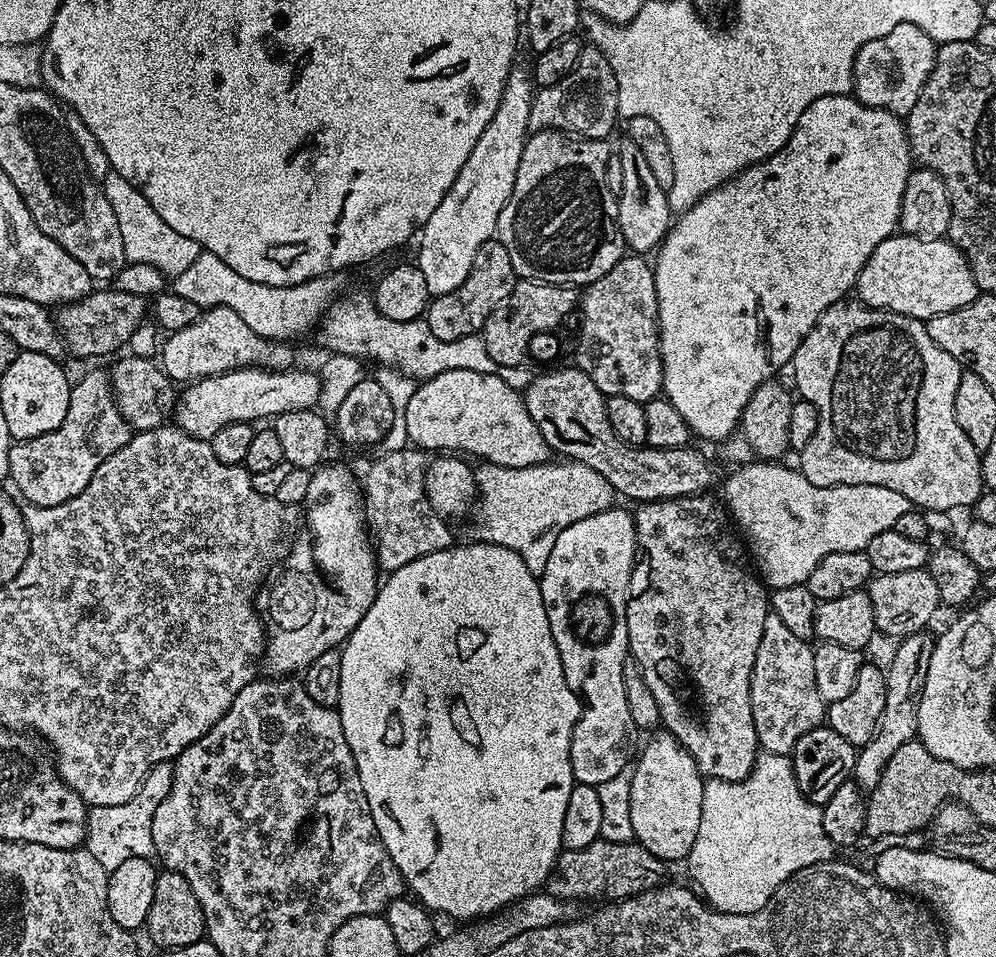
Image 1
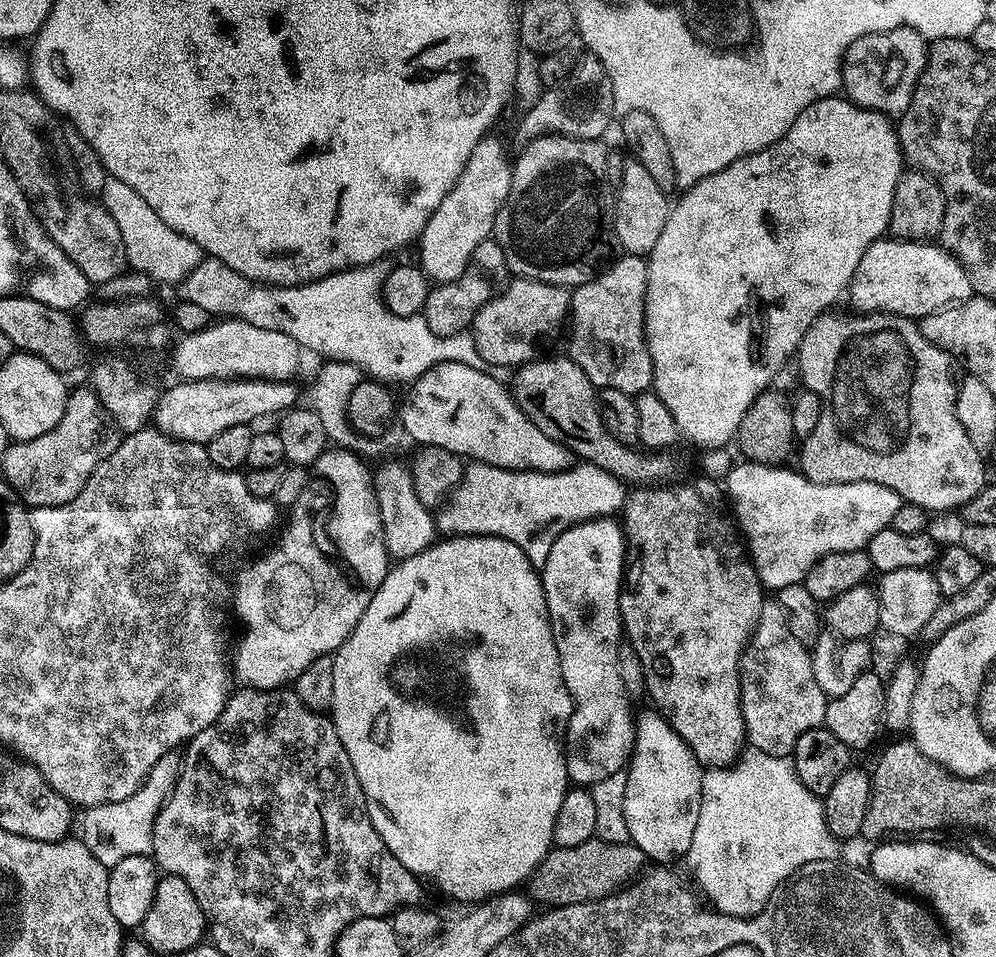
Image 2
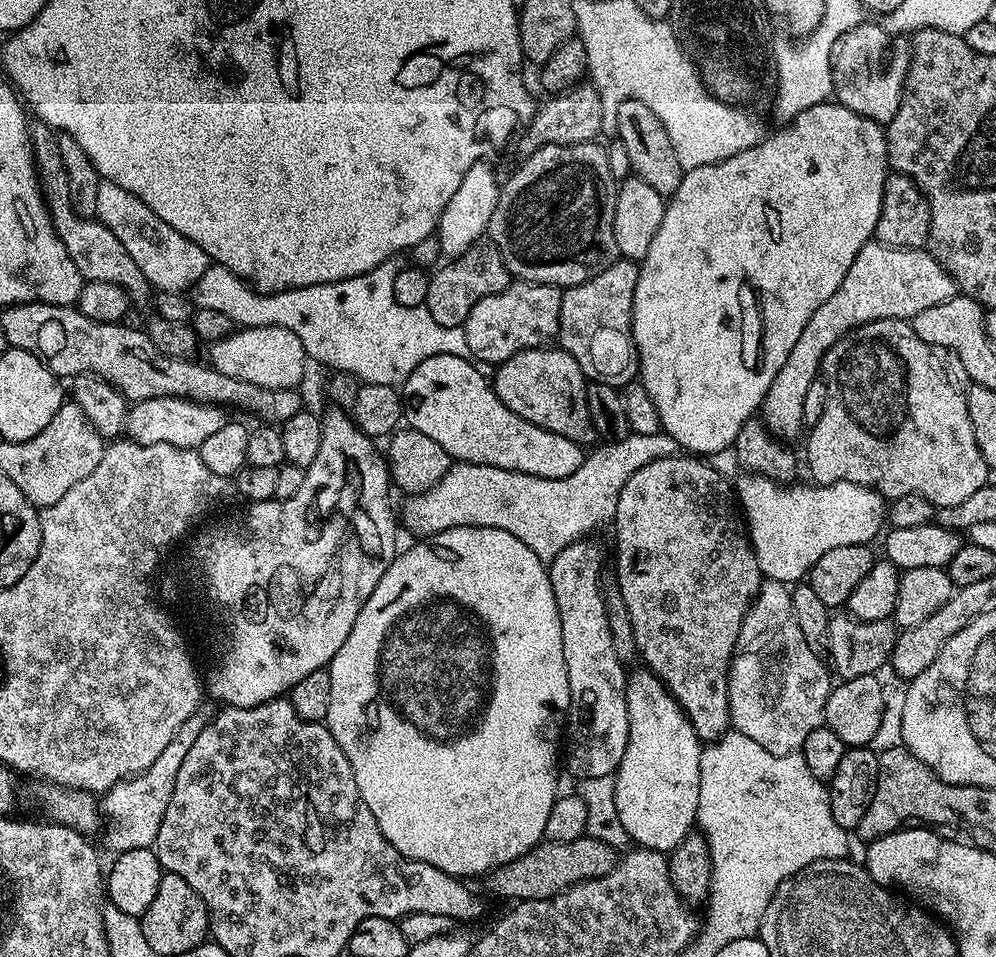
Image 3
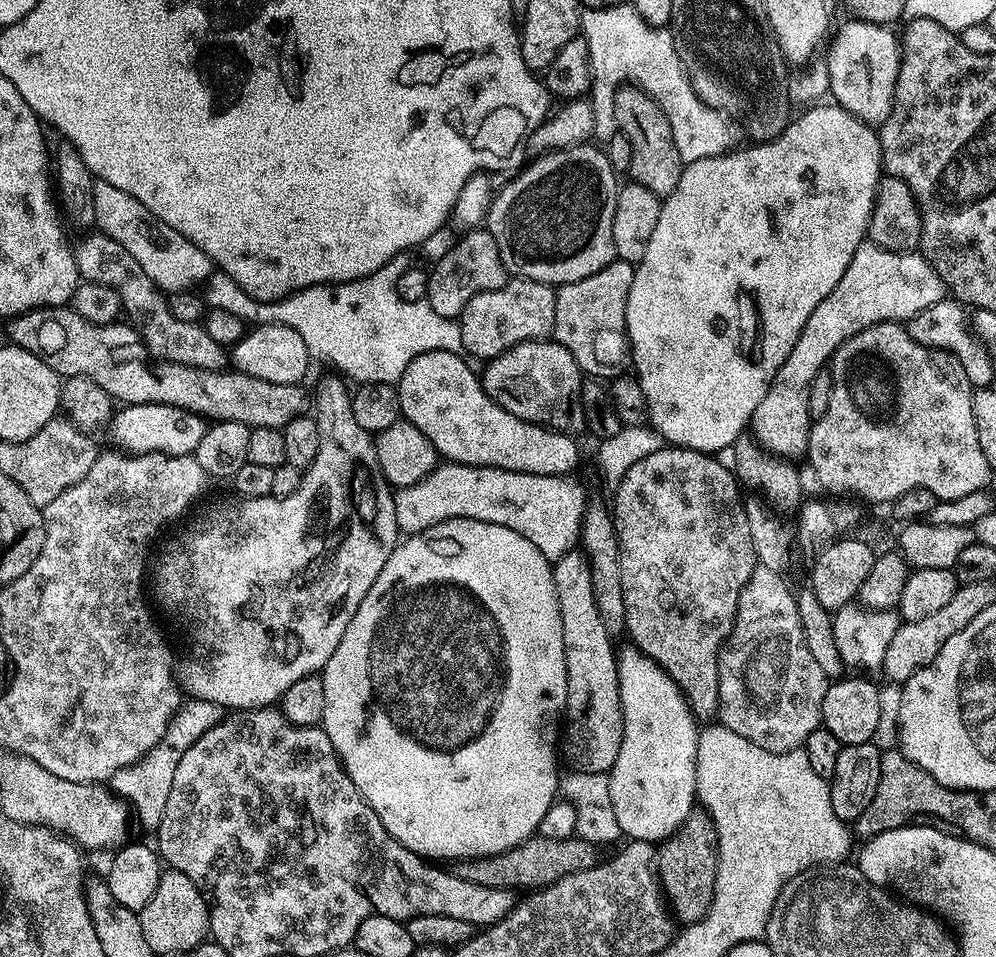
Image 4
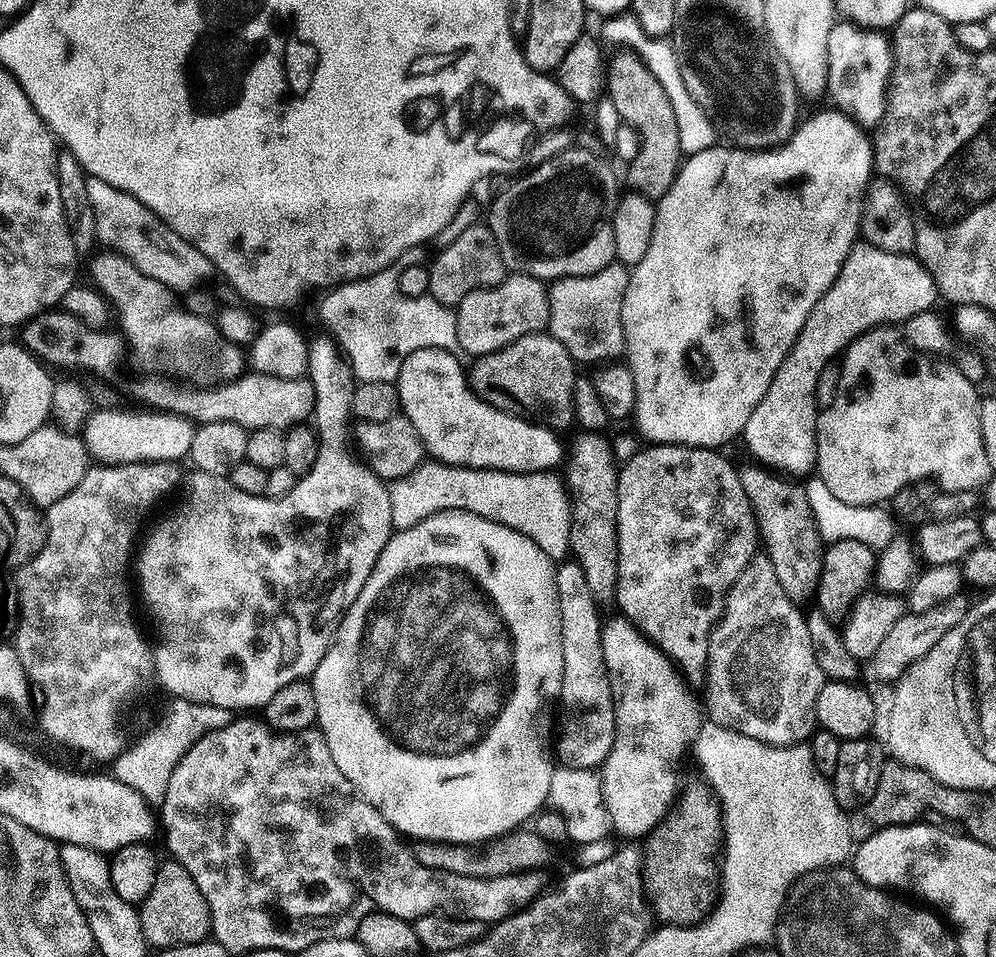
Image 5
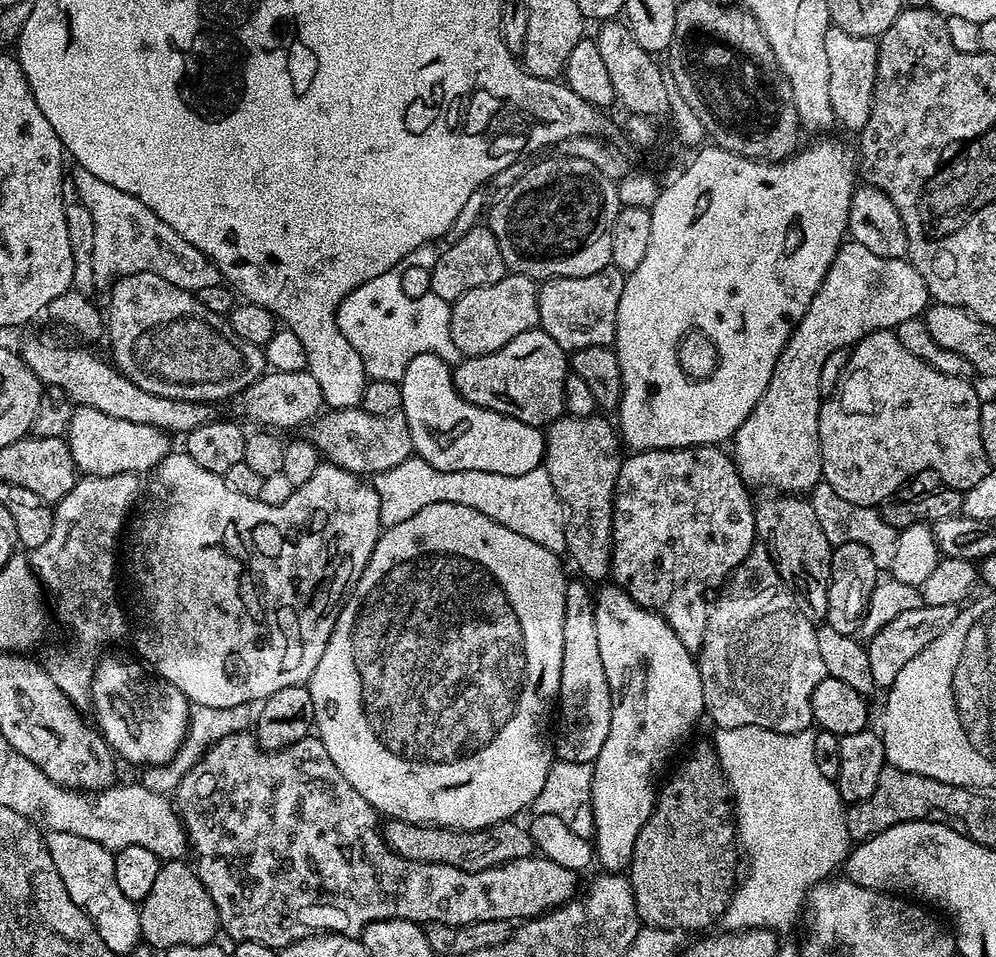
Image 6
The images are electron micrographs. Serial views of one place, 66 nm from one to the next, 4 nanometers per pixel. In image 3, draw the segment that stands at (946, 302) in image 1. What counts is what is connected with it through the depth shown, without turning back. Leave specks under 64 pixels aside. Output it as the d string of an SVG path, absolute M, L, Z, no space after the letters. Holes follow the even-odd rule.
M869 242L858 250L858 258L854 258L850 270L846 270L846 278L842 278L842 286L814 310L814 318L806 322L794 350L790 350L790 358L782 365L782 370L770 382L770 390L762 405L762 419L773 436L793 442L805 431L803 406L810 384L821 375L825 356L847 332L860 328L875 320L906 320L922 314L930 306L938 306L938 302L946 302L957 295L955 282L926 250L918 248L891 248L879 242Z

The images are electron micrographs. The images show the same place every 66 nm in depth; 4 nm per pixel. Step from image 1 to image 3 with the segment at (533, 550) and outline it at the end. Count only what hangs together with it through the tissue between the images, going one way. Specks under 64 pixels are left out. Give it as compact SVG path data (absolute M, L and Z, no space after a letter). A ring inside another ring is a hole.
M629 434L623 440L608 442L603 445L597 452L589 451L585 455L582 466L578 466L578 470L574 474L570 474L566 478L538 478L530 474L522 474L521 472L511 472L510 470L502 470L494 466L486 466L485 464L465 464L463 462L453 463L448 469L448 473L444 475L438 482L434 482L434 486L430 486L424 492L418 492L407 497L408 500L404 504L404 508L408 511L408 520L412 523L412 528L416 532L424 532L423 534L435 534L442 530L457 528L458 526L482 526L483 528L497 528L498 530L506 530L510 534L514 534L514 538L518 538L518 542L526 542L526 546L530 546L530 550L534 550L534 554L538 554L538 558L545 562L552 561L559 552L566 550L566 546L576 543L577 540L587 537L588 531L597 523L602 524L606 520L608 522L615 521L616 507L618 506L618 498L622 494L622 486L626 486L626 482L630 478L630 474L634 474L634 470L638 470L642 466L646 466L646 462L657 460L663 456L675 456L678 452L678 445L674 437L667 434L657 434L655 436L637 436Z

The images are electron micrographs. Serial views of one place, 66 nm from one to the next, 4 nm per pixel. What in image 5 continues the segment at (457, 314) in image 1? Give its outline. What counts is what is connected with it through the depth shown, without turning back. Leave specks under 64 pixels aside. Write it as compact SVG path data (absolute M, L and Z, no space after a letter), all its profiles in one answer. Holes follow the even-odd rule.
M487 223L472 224L464 228L436 257L427 265L430 274L428 295L440 304L455 306L479 288L493 288L504 281L506 269L504 259L498 250L498 242Z

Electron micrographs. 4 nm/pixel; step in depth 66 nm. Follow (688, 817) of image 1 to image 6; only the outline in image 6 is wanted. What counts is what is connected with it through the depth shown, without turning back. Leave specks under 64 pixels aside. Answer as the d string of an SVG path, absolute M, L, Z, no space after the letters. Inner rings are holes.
M611 586L612 588L604 588L600 593L595 593L592 609L594 610L594 628L608 628L608 632L598 633L598 654L602 654L602 670L606 672L606 682L614 684L614 698L612 702L618 702L618 708L612 708L612 717L610 718L610 728L606 734L606 742L602 742L602 750L598 750L598 756L592 764L592 813L594 814L594 856L601 864L603 871L608 874L620 874L627 869L628 861L632 858L632 847L638 838L638 830L642 830L642 826L646 822L646 818L650 818L652 807L656 805L658 795L658 784L655 784L656 771L663 766L668 760L668 755L672 752L672 747L699 722L700 716L705 715L704 691L702 690L702 678L700 677L700 666L697 657L688 651L686 646L682 646L682 642L676 637L676 632L665 620L661 619L654 612L648 612L642 606L636 603L623 592L619 586ZM612 632L612 634L610 634ZM612 636L612 638L610 638ZM610 656L610 658L606 658ZM612 656L618 656L616 660L610 660ZM616 688L624 688L620 692L620 696L616 697Z

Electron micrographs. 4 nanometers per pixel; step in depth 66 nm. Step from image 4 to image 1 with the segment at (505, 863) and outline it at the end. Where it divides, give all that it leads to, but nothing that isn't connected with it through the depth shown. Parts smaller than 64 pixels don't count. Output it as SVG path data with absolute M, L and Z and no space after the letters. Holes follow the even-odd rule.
M598 839L582 850L564 850L556 860L556 867L548 877L546 892L557 900L588 900L600 896L607 888L616 888L617 897L636 896L647 888L657 887L665 879L665 861L638 843L619 844Z

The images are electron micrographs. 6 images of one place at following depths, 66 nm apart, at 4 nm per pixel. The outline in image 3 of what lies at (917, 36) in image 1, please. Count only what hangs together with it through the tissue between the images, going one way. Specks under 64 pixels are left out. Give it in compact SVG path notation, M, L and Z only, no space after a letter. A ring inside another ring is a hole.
M862 22L857 28L851 28L837 42L832 53L832 90L839 104L854 110L854 114L870 118L875 124L887 126L894 118L894 114L898 114L898 106L904 93L904 79L912 54L907 39L896 38L896 41L892 41L893 37L887 27L879 28L876 24L868 23Z

